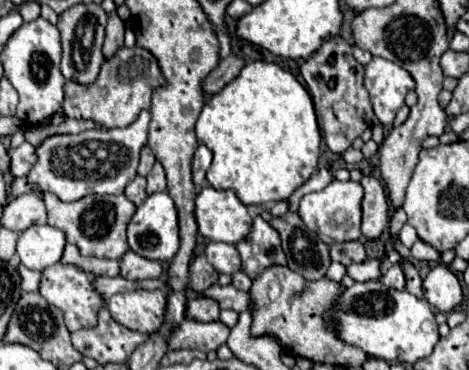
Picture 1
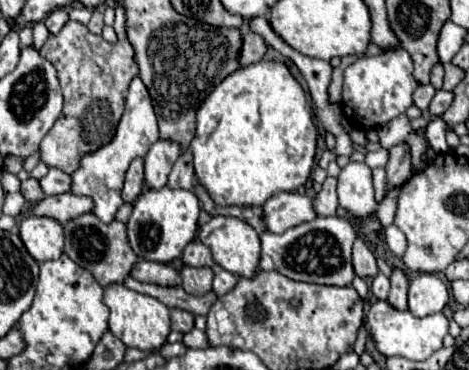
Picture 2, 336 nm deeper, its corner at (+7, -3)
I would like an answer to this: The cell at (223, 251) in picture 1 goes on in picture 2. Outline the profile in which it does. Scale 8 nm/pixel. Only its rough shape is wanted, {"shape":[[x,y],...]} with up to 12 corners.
{"shape":[[199,239],[183,251],[191,267],[215,267],[211,249]]}

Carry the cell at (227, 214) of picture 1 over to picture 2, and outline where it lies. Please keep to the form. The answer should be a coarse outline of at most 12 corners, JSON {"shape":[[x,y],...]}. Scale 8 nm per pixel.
{"shape":[[215,215],[197,237],[219,267],[255,275],[257,231],[237,217]]}

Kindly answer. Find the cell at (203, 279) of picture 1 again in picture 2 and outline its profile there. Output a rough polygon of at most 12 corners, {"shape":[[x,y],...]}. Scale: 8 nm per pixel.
{"shape":[[209,267],[181,269],[185,291],[205,295],[211,291],[213,271]]}

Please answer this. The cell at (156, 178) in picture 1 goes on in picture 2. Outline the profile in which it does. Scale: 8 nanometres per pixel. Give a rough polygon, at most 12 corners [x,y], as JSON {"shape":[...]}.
{"shape":[[157,141],[145,155],[145,185],[161,189],[181,147]]}

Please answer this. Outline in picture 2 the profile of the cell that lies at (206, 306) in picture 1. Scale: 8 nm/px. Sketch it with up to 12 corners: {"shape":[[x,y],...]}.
{"shape":[[171,309],[175,331],[189,333],[195,315],[183,309]]}

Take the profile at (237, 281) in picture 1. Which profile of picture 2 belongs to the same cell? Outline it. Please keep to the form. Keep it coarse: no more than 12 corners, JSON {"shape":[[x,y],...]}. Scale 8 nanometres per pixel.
{"shape":[[217,269],[213,291],[221,297],[237,283],[237,275]]}

